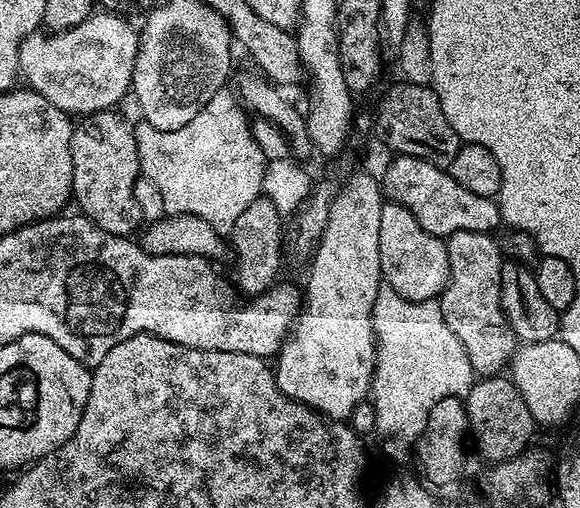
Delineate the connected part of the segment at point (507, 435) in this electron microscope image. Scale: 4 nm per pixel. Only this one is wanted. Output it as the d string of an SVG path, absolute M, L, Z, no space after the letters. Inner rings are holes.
M504 374L478 378L463 402L469 422L468 434L472 442L474 439L479 446L485 447L487 454L497 455L493 457L498 460L514 459L530 446L529 438L535 430L535 422L511 378Z

